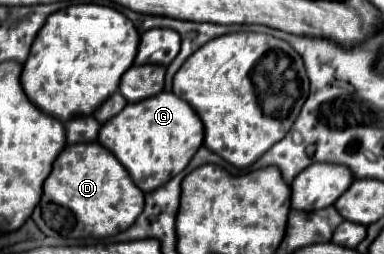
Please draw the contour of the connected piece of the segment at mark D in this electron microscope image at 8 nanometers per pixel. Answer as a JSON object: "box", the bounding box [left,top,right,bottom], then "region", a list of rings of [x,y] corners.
{"box":[33,142,143,238],"region":[[[99,142],[87,144],[67,144],[63,152],[53,162],[53,170],[43,186],[43,198],[39,208],[33,212],[33,222],[45,236],[63,236],[63,238],[87,238],[87,236],[113,236],[121,230],[127,230],[143,210],[143,192],[137,190],[127,170],[101,146]]]}

